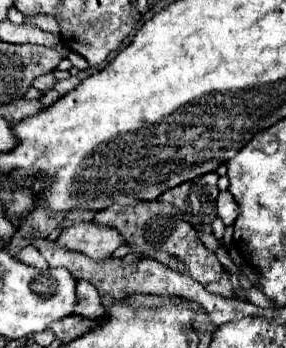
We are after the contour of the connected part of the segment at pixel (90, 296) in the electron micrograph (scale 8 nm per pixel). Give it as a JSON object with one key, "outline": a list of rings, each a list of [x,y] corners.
{"outline":[[[79,280],[77,282],[77,296],[79,296],[79,304],[75,306],[75,314],[79,316],[85,316],[85,318],[101,318],[105,308],[101,304],[101,298],[99,298],[99,292],[93,284],[87,284],[87,280]]]}

